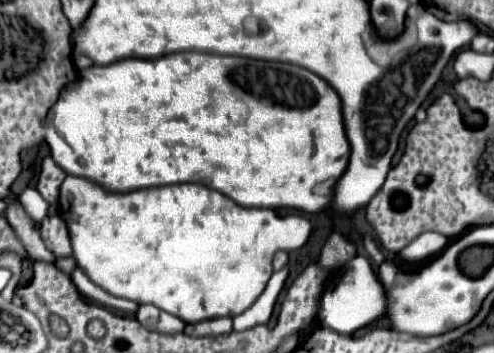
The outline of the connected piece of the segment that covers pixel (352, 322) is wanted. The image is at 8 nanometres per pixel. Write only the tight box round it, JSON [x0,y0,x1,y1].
[318,256,386,336]

